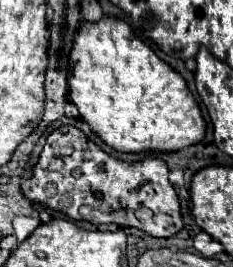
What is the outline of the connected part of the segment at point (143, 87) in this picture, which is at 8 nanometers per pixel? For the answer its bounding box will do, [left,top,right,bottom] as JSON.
[69,17,205,153]

